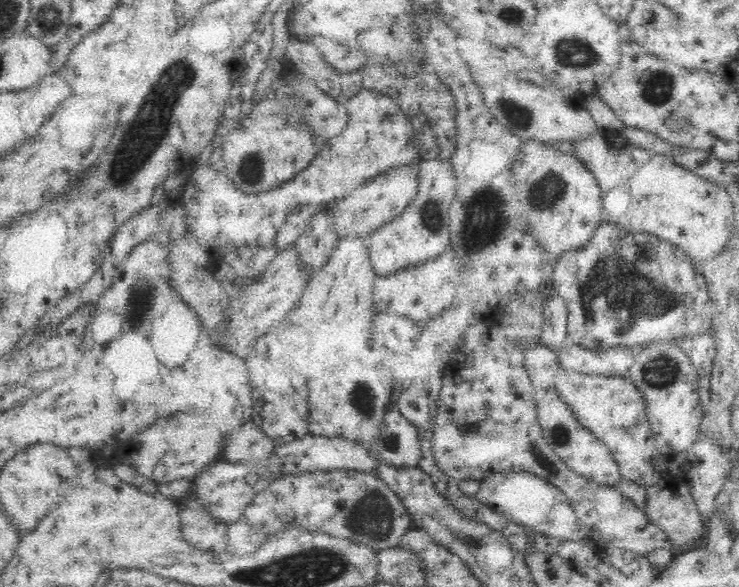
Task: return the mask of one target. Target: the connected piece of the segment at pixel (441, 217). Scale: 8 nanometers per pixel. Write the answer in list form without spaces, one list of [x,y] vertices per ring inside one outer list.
[[[447,157],[418,162],[418,194],[414,202],[368,236],[370,260],[378,276],[389,275],[442,256],[451,247],[450,208],[456,199],[457,178]]]

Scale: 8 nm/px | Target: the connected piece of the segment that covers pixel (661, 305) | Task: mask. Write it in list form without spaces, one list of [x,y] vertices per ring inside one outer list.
[[[605,220],[596,229],[596,232],[591,239],[591,242],[584,248],[575,249],[566,252],[558,259],[553,268],[552,280],[550,285],[557,293],[567,302],[569,311],[569,320],[567,323],[567,336],[575,342],[583,345],[589,345],[594,352],[602,352],[610,350],[610,348],[627,348],[629,350],[638,350],[653,342],[672,342],[683,337],[693,337],[694,335],[704,335],[711,330],[714,317],[714,300],[710,296],[709,288],[707,287],[704,275],[696,268],[697,263],[683,252],[682,249],[666,243],[657,236],[647,232],[628,233],[622,230],[618,225]]]

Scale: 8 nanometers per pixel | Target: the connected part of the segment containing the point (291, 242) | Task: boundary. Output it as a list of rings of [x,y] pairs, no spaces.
[[[304,204],[292,210],[292,214],[286,218],[286,222],[282,224],[276,233],[275,250],[280,252],[294,247],[299,236],[302,236],[304,230],[308,228],[314,212],[318,212],[324,207],[314,204]]]

